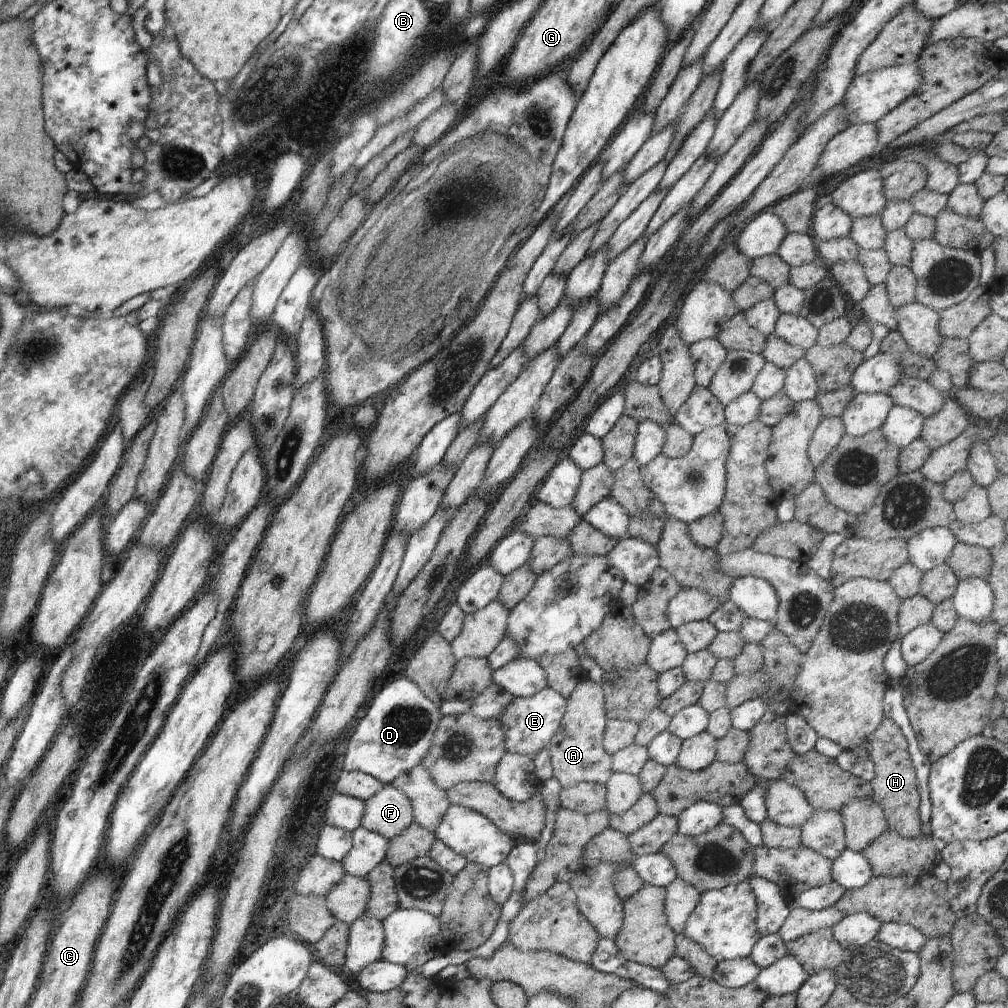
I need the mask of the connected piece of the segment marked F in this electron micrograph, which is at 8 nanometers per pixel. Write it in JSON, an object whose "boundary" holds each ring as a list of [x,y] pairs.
{"boundary":[[[384,785],[365,802],[361,826],[392,840],[414,823],[410,799],[394,785]]]}

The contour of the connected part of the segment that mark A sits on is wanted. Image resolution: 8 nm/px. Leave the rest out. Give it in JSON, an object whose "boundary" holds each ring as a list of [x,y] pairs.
{"boundary":[[[586,678],[578,683],[570,698],[566,698],[566,712],[560,728],[552,736],[547,747],[551,756],[553,776],[562,788],[570,788],[582,782],[605,785],[612,774],[612,755],[603,747],[604,728],[609,719],[605,709],[603,685]]]}

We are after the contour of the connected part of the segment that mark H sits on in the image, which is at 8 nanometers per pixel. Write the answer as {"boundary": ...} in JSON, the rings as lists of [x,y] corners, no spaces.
{"boundary":[[[884,718],[880,726],[870,736],[870,760],[874,764],[875,776],[871,780],[873,801],[883,808],[888,823],[888,831],[898,836],[916,838],[921,835],[921,797],[917,785],[914,763],[908,752],[908,741],[898,725]]]}

